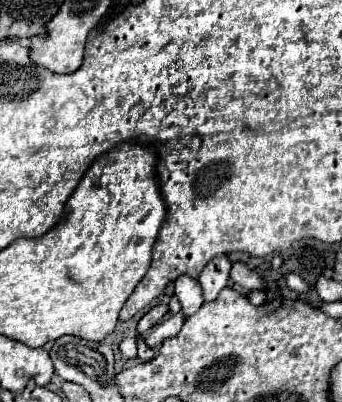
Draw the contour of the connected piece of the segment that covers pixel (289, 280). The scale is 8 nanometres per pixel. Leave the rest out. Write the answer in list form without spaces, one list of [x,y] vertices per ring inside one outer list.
[[[288,273],[288,275],[284,275],[284,279],[286,279],[286,287],[288,287],[288,289],[292,289],[292,291],[296,291],[296,293],[308,291],[306,281],[304,281],[302,277],[298,277],[296,273]]]

